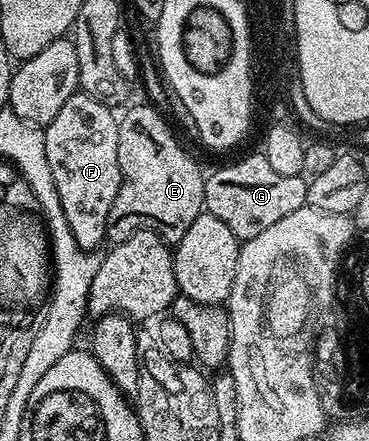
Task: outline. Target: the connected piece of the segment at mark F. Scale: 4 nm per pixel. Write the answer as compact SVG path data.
M77 92L62 104L58 116L43 127L46 160L54 176L54 188L58 188L58 200L70 224L74 240L86 251L105 245L108 236L110 208L114 208L114 196L120 191L122 172L118 168L118 114L115 109L90 95Z

